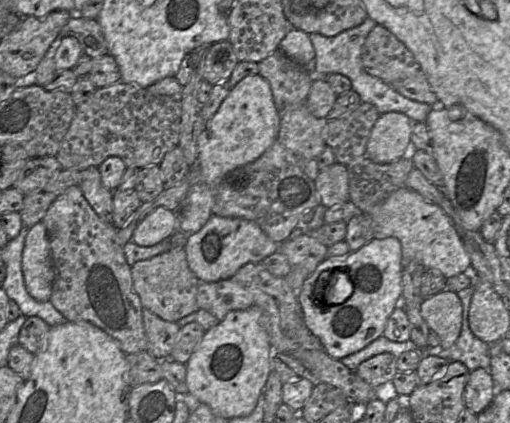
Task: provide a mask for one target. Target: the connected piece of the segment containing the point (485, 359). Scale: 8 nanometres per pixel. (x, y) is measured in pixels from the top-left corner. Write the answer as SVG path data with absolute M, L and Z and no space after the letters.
M471 285L469 288L462 289L456 294L460 298L463 307L460 335L451 347L447 349L436 347L434 350L429 350L426 354L434 354L451 361L459 361L470 371L477 368L488 370L490 367L490 345L472 333L468 322L474 286Z

